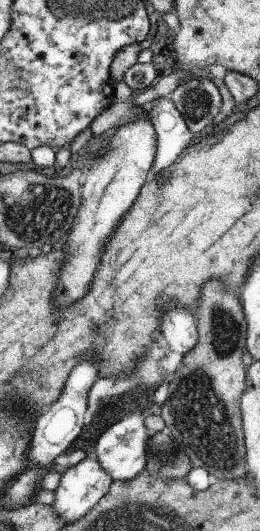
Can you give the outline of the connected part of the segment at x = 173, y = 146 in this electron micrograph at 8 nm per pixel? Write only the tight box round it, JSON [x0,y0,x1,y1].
[146,97,195,180]

